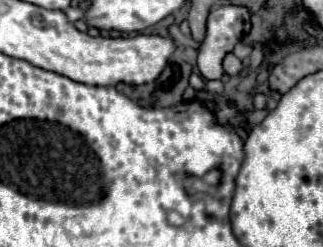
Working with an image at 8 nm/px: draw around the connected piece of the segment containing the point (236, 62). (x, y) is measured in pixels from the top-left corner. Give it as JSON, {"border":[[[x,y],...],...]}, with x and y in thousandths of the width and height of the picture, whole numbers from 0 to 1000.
{"border":[[[706,215],[706,223],[693,231],[693,287],[700,287],[706,304],[737,304],[737,296],[749,287],[749,247],[743,247],[724,215]]]}

